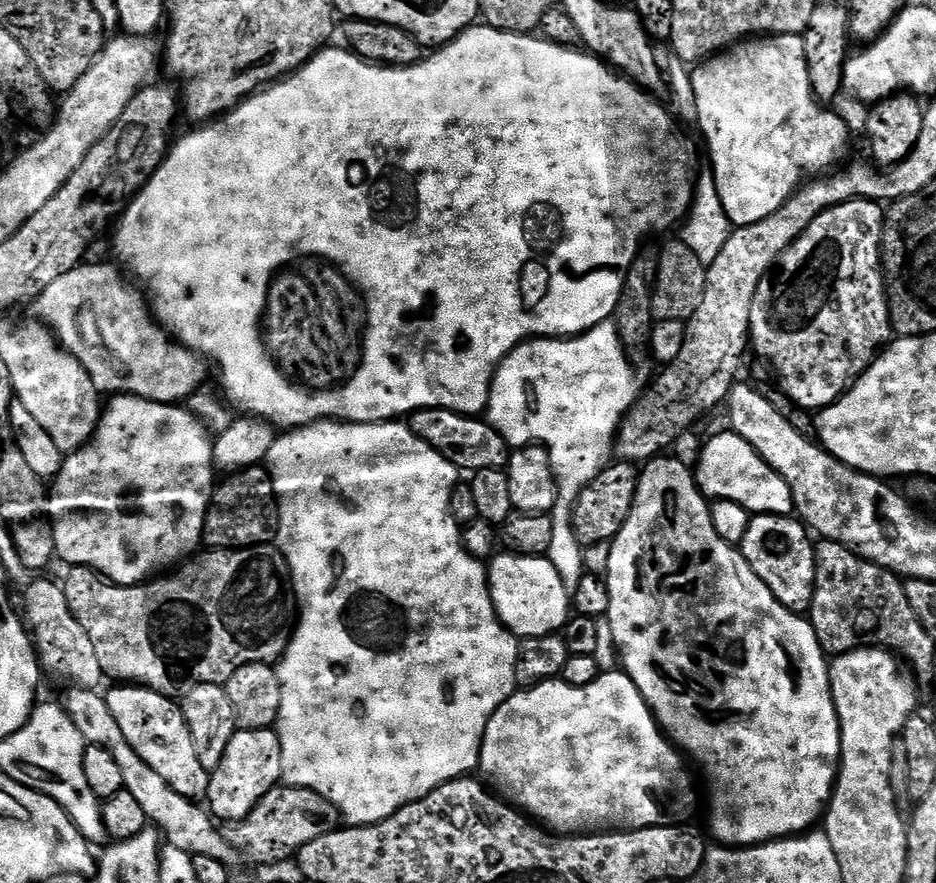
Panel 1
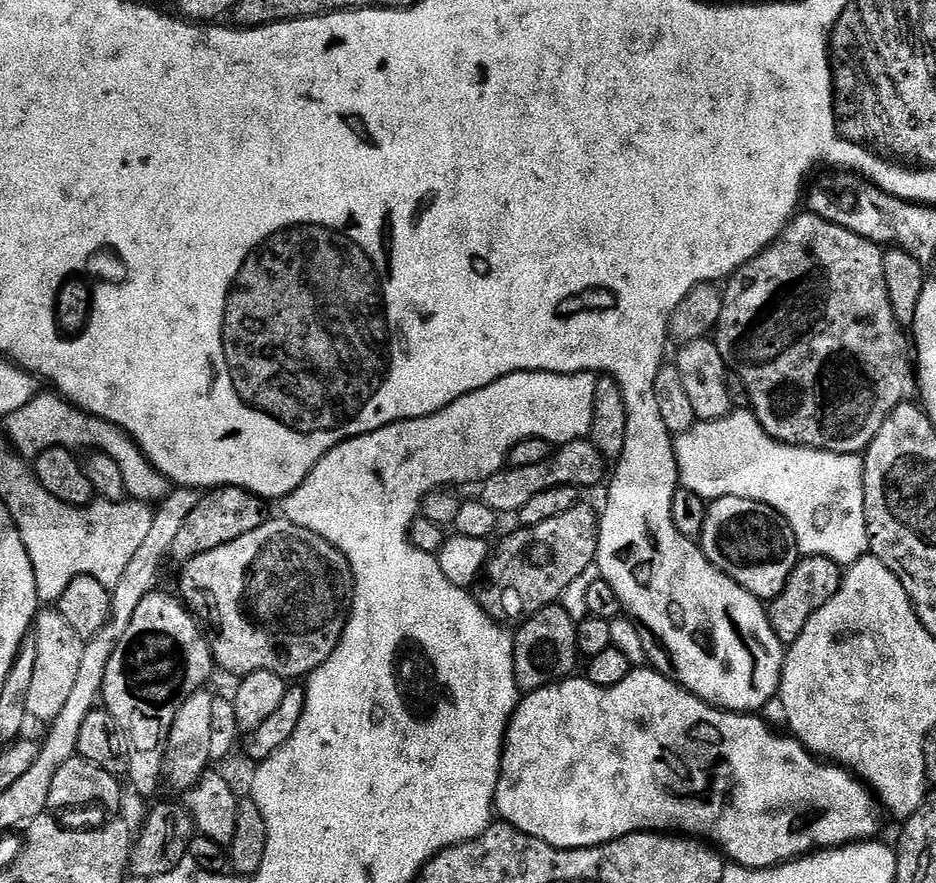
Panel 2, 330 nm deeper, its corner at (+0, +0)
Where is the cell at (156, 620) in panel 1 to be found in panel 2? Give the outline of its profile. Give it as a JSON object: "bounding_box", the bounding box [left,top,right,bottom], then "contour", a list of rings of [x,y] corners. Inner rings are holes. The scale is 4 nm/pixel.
{"bounding_box":[178,518,354,682],"contour":[[[272,518],[265,519],[264,524],[262,526],[258,526],[258,530],[250,530],[250,534],[242,534],[242,538],[234,538],[234,542],[226,542],[226,546],[217,546],[217,548],[215,548],[214,550],[206,550],[206,554],[198,554],[193,560],[185,560],[183,561],[181,568],[184,569],[182,569],[180,572],[180,592],[178,591],[178,596],[179,599],[182,601],[184,607],[187,608],[189,612],[193,614],[204,612],[204,616],[207,619],[206,621],[210,623],[210,626],[226,626],[226,614],[228,614],[228,604],[230,604],[230,600],[228,600],[228,598],[230,598],[230,596],[234,596],[234,594],[236,594],[236,598],[238,598],[238,594],[240,594],[240,598],[238,598],[238,608],[240,608],[240,614],[242,614],[244,622],[248,624],[248,628],[250,628],[252,632],[256,632],[256,634],[262,634],[262,636],[224,636],[224,634],[222,634],[222,636],[210,636],[213,661],[215,661],[215,663],[219,665],[219,667],[221,664],[221,666],[224,667],[230,675],[236,676],[235,678],[243,678],[245,676],[249,676],[250,673],[257,672],[258,670],[270,670],[274,674],[278,674],[279,676],[285,677],[292,682],[299,681],[296,680],[299,678],[299,676],[301,676],[301,678],[306,678],[310,676],[313,672],[315,672],[318,666],[323,665],[323,662],[322,658],[320,658],[321,662],[314,662],[314,658],[312,658],[310,662],[306,662],[304,658],[298,658],[298,654],[300,654],[300,652],[306,652],[306,646],[302,644],[302,640],[306,640],[306,638],[308,638],[308,636],[312,636],[312,634],[318,634],[320,630],[324,630],[324,628],[326,628],[326,626],[330,626],[330,624],[336,624],[336,620],[338,620],[338,622],[340,622],[340,625],[345,628],[348,624],[348,614],[352,611],[352,593],[354,591],[354,581],[352,578],[352,567],[346,562],[346,558],[344,557],[344,555],[339,552],[333,544],[331,544],[330,542],[326,542],[318,534],[314,534],[310,530],[306,530],[305,528],[303,528],[302,526],[298,526],[297,524],[291,524],[289,520],[283,518],[277,518],[277,520],[272,520]]]}

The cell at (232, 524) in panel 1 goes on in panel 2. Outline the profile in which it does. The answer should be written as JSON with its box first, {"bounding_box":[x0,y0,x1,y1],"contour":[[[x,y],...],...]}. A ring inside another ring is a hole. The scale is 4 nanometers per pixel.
{"bounding_box":[170,488,266,562],"contour":[[[214,488],[201,495],[198,506],[194,507],[182,530],[175,536],[170,551],[171,559],[177,562],[193,560],[198,554],[206,554],[206,550],[214,550],[217,546],[226,546],[226,542],[234,542],[234,538],[242,538],[242,534],[250,534],[250,530],[258,530],[266,519],[265,501],[261,497],[245,491],[244,488]]]}

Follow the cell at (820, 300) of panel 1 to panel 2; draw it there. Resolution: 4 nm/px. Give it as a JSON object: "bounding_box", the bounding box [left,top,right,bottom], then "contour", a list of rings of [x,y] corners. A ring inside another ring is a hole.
{"bounding_box":[714,214,910,456],"contour":[[[813,214],[797,215],[788,227],[780,233],[780,237],[766,249],[759,252],[748,264],[744,264],[723,285],[722,314],[714,329],[714,343],[718,354],[722,354],[725,365],[733,377],[744,383],[748,396],[752,399],[750,411],[762,426],[762,430],[781,444],[793,444],[797,448],[817,448],[822,452],[837,452],[845,456],[851,452],[863,453],[870,442],[882,430],[882,422],[905,399],[904,392],[908,388],[910,378],[910,360],[904,357],[904,344],[899,332],[898,321],[892,315],[892,304],[889,302],[889,291],[884,285],[884,266],[882,252],[875,244],[856,236],[842,226],[828,224]],[[840,264],[848,264],[852,272],[844,272]]]}

